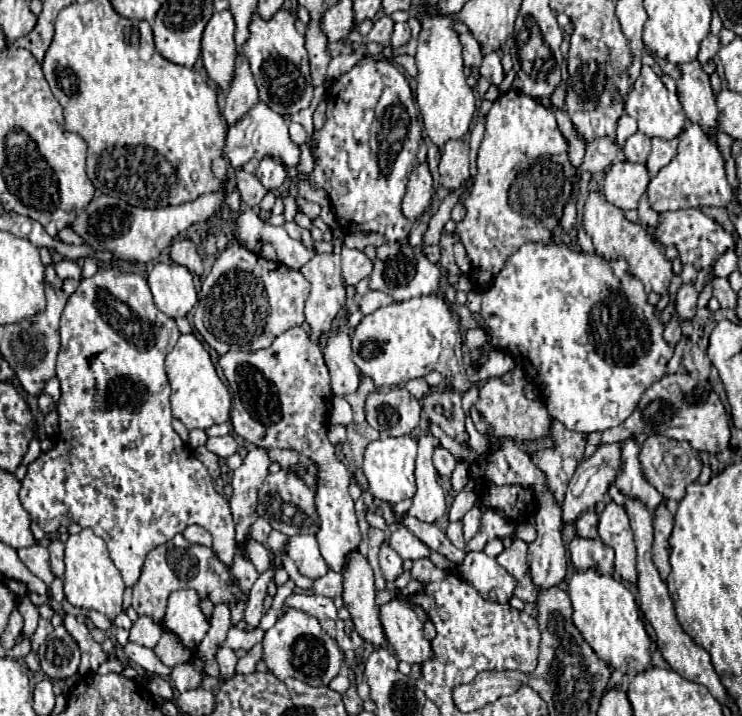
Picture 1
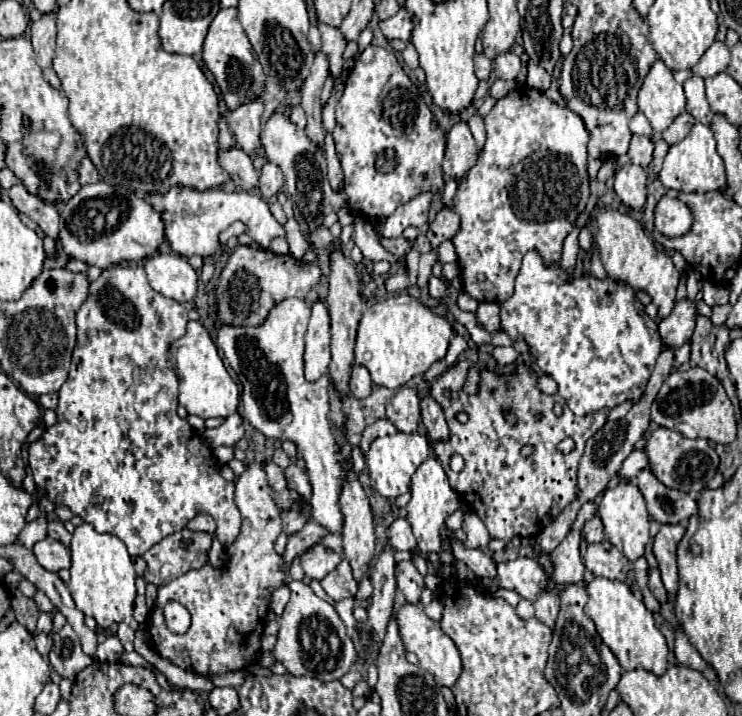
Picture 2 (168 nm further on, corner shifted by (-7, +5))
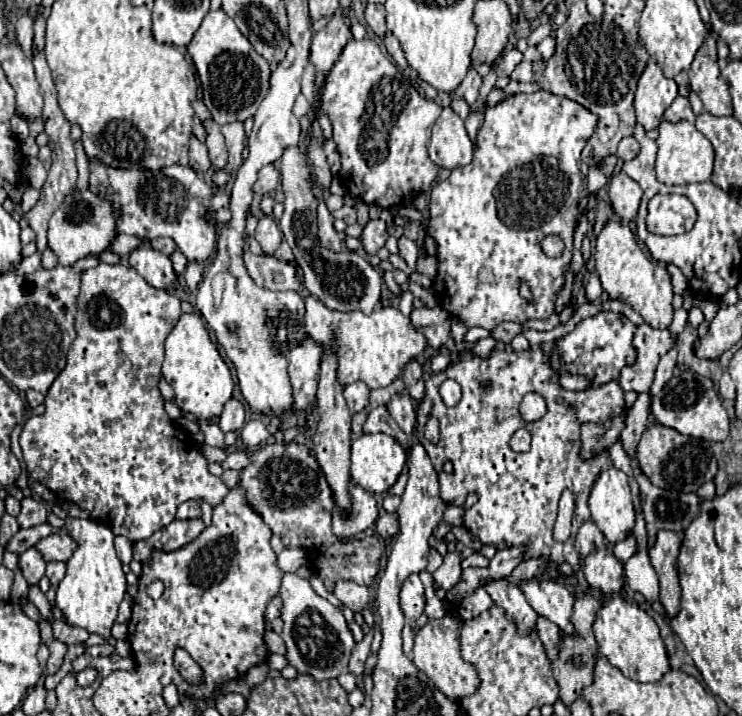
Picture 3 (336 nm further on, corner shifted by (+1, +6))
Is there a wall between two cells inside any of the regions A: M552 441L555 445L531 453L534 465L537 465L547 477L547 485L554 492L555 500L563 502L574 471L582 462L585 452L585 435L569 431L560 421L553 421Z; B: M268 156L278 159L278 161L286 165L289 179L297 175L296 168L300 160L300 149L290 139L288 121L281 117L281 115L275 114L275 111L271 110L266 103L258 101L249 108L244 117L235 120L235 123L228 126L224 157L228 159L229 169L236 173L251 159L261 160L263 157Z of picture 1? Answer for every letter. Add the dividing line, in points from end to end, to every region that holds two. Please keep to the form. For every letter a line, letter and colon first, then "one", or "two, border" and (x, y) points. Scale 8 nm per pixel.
A: one
B: one

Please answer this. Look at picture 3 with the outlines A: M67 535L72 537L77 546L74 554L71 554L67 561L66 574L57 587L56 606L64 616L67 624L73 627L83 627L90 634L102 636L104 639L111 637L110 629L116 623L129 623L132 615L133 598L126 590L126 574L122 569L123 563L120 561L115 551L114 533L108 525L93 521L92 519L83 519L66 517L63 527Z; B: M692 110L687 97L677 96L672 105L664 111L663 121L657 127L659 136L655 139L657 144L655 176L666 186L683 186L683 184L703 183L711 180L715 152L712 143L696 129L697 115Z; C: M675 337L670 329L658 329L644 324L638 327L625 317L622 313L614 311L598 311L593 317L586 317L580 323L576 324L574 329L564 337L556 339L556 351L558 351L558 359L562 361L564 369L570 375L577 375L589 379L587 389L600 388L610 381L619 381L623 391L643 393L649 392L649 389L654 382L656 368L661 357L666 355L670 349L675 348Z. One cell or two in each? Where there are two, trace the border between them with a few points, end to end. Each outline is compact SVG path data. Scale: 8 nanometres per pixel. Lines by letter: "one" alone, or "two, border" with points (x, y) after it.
A: two, border (126, 592), (118, 605), (115, 621)
B: two, border (663, 121), (676, 122), (685, 119), (694, 124)
C: two, border (637, 327), (632, 340), (637, 355), (634, 362), (619, 373), (619, 380)

